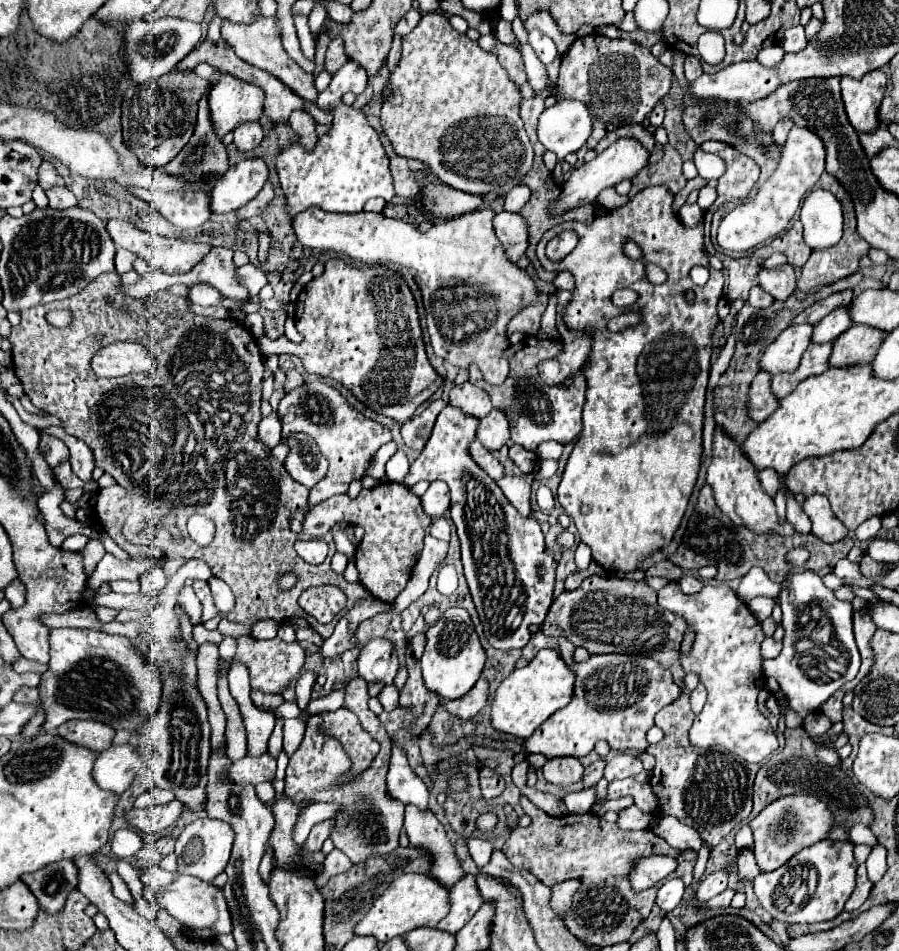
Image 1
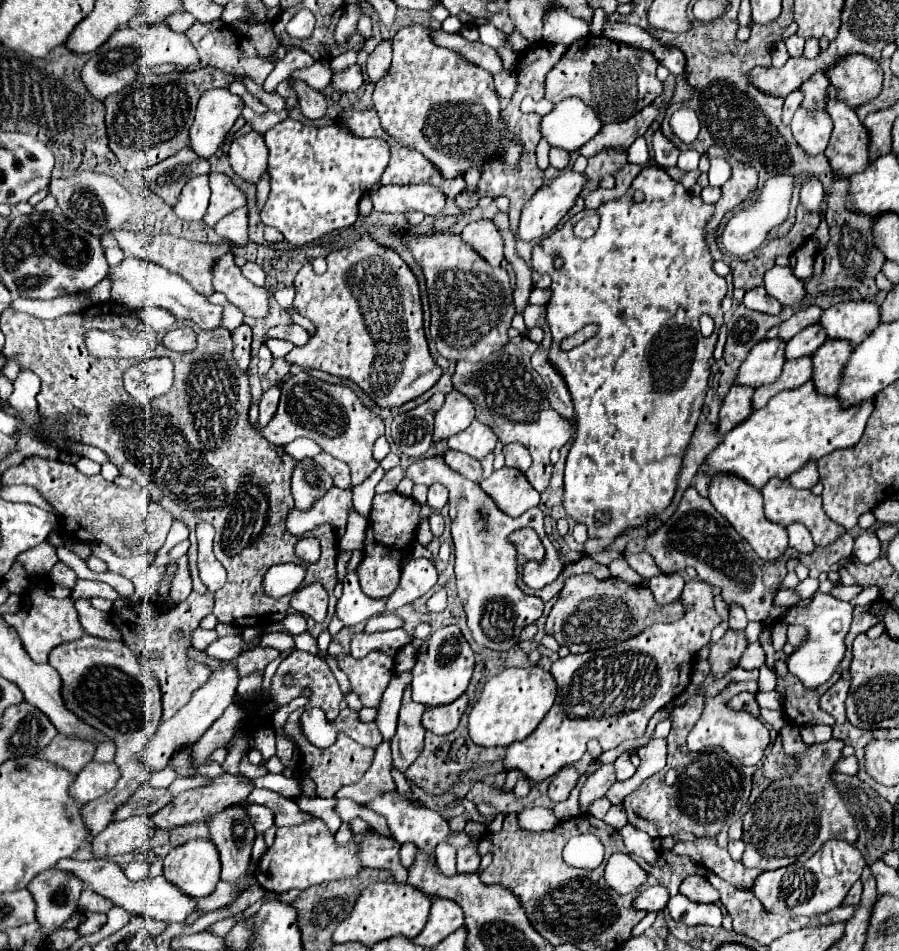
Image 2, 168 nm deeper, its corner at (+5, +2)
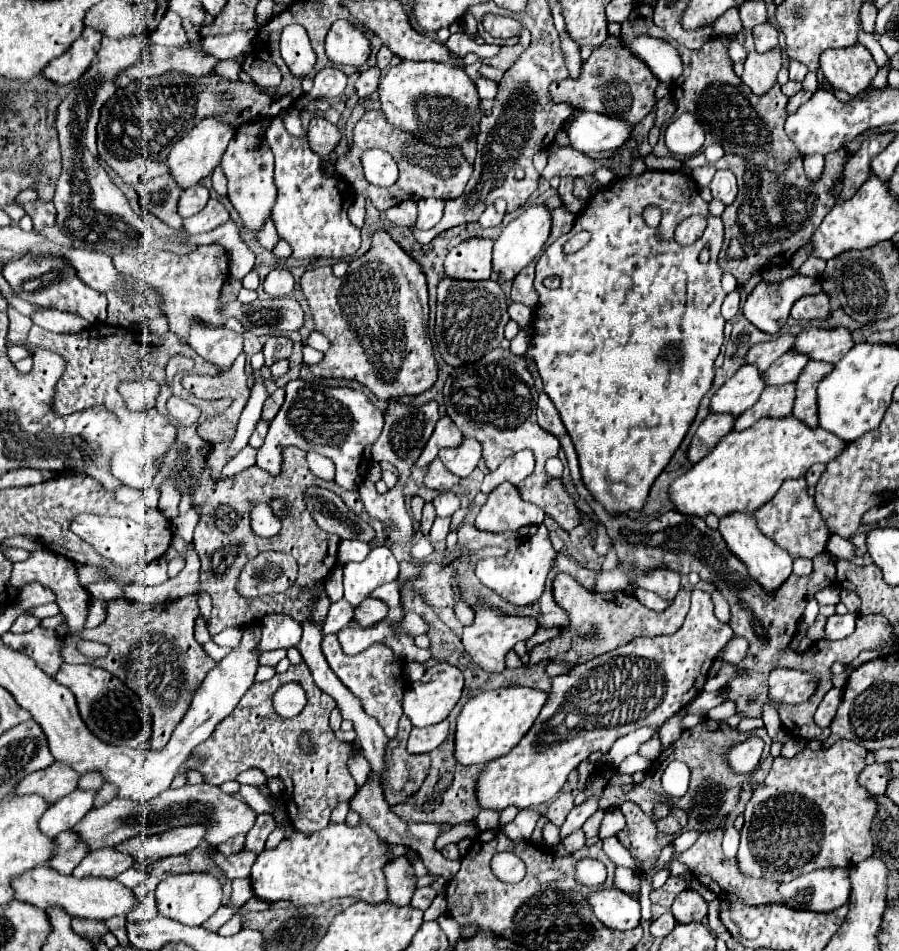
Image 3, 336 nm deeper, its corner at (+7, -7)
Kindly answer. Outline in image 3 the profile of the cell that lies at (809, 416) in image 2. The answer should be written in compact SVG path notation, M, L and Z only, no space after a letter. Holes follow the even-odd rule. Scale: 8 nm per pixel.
M794 415L762 417L750 429L730 431L726 437L722 437L718 441L718 445L714 447L714 451L710 451L702 461L692 465L690 471L686 471L682 477L678 477L670 485L668 495L674 503L674 507L686 515L704 517L708 513L714 513L714 515L722 517L724 513L732 513L732 511L754 513L758 507L762 507L766 501L770 501L776 495L776 491L780 489L780 485L786 479L802 477L814 463L824 463L824 465L830 463L846 449L846 445L848 443L842 441L840 437L836 437L834 433L826 433L826 429L822 429L820 425L808 427L800 419L796 419Z

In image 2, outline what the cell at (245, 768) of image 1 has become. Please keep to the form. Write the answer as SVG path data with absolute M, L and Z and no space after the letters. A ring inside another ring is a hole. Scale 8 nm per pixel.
M224 774L222 778L212 780L212 784L206 788L196 788L196 790L178 794L168 806L164 806L160 812L156 812L156 816L152 816L152 824L156 830L172 830L172 828L184 826L184 824L206 822L208 816L214 816L216 812L222 812L224 808L230 808L232 804L244 802L250 792L252 792L252 786L250 786L248 778L236 778L236 776Z

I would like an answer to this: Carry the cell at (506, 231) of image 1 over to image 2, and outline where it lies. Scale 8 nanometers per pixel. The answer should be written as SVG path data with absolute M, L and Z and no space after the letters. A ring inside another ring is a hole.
M476 220L470 222L462 234L464 244L470 244L478 256L482 256L488 264L500 266L502 262L502 236L492 220Z

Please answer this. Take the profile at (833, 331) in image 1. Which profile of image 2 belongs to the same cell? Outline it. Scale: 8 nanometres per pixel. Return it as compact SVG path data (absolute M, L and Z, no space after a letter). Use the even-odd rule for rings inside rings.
M812 324L812 326L804 328L802 332L798 332L786 344L784 358L796 360L796 358L802 358L802 356L812 356L824 342L826 342L826 332L822 328L818 328L818 324Z

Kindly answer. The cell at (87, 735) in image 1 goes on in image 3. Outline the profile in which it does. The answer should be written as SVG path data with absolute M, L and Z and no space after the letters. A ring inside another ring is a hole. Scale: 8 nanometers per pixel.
M56 761L50 767L34 771L28 777L24 777L16 785L14 793L18 793L18 795L38 793L38 795L46 797L48 803L54 803L60 797L64 797L66 793L74 791L76 785L78 785L78 779L80 779L80 775L72 767Z

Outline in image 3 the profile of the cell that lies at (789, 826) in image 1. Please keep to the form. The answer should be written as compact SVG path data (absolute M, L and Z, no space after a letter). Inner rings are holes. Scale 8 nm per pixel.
M840 739L828 749L804 749L792 759L776 757L766 781L754 791L744 811L744 827L740 831L738 867L744 875L766 877L772 881L792 881L804 873L820 867L854 867L872 855L870 823L876 813L872 795L856 783L858 773L864 769L866 749L862 745Z

